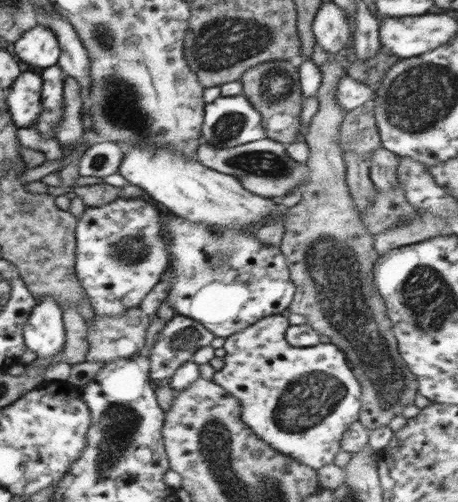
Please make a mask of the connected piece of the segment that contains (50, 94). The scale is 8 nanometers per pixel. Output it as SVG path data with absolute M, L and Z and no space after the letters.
M59 64L42 70L42 112L38 122L32 125L42 134L53 136L63 115L63 92L65 73Z

